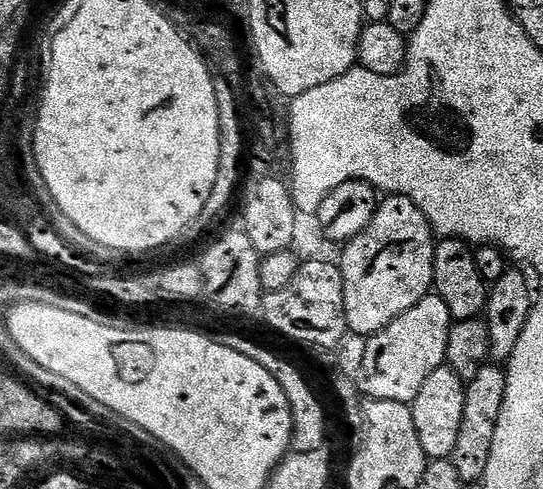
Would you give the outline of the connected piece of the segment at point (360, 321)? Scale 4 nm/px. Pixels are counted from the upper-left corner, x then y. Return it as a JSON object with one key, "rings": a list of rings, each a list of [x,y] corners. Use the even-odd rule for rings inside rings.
{"rings":[[[411,198],[383,199],[368,228],[342,249],[338,263],[344,276],[346,328],[352,336],[373,337],[433,289],[436,236]]]}

